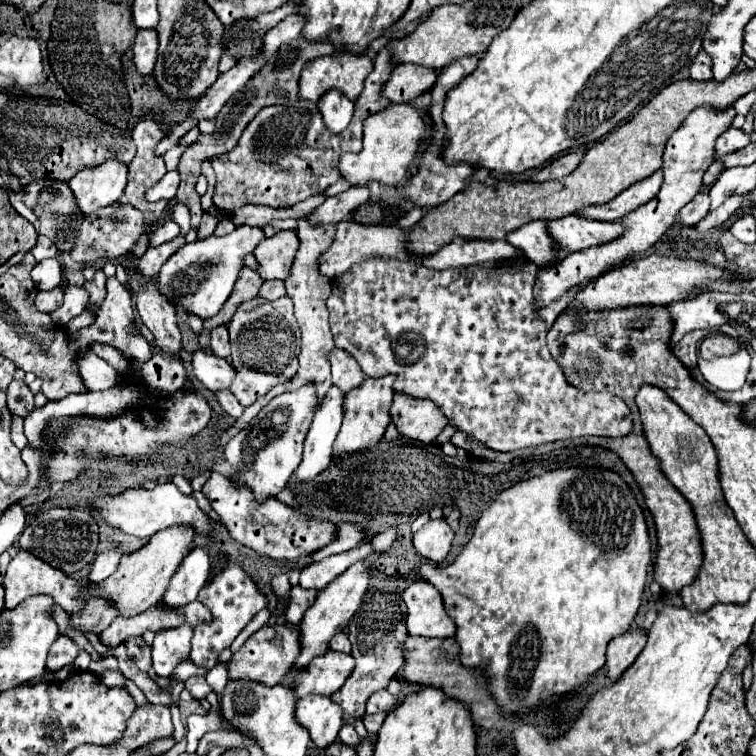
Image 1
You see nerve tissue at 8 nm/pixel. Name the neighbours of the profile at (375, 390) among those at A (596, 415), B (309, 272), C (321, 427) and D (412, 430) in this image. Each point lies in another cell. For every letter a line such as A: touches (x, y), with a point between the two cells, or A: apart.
A: touches (386, 374)
B: apart
C: touches (339, 428)
D: touches (390, 407)

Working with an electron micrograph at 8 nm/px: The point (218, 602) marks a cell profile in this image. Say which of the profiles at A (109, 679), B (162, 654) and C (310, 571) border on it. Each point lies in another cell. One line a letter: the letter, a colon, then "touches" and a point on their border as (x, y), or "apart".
A: apart
B: touches (191, 642)
C: apart

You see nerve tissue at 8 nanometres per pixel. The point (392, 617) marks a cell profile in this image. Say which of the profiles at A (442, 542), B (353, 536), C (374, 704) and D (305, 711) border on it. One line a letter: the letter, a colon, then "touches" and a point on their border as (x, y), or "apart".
A: apart
B: apart
C: touches (370, 695)
D: touches (338, 705)

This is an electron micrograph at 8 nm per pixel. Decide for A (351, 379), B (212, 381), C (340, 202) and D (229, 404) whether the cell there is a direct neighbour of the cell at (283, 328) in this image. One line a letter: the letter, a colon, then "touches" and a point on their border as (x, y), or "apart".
A: apart
B: touches (235, 376)
C: apart
D: touches (236, 398)

